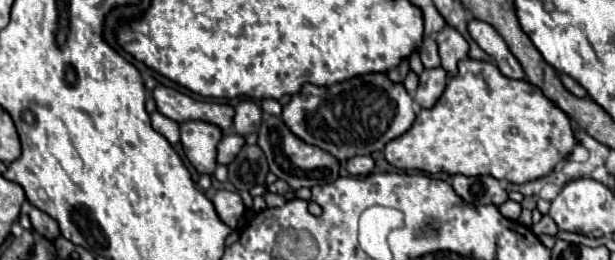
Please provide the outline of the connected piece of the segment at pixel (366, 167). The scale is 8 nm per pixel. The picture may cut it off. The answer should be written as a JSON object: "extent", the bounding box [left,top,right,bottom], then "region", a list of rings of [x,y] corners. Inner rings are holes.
{"extent":[345,157,375,175],"region":[[[353,157],[345,163],[345,169],[351,175],[369,175],[375,167],[375,161],[371,157]]]}

